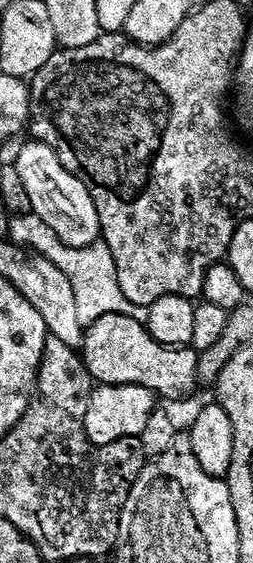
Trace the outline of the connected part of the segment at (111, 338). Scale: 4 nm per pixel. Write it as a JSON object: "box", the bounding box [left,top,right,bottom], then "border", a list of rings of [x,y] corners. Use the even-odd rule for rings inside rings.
{"box":[81,315,200,400],"border":[[[106,315],[86,328],[83,336],[81,354],[87,371],[96,384],[109,387],[121,385],[137,385],[141,389],[149,389],[160,400],[187,399],[200,386],[197,377],[197,361],[199,352],[191,347],[166,347],[161,345],[147,332],[146,326],[138,318],[128,315]]]}

